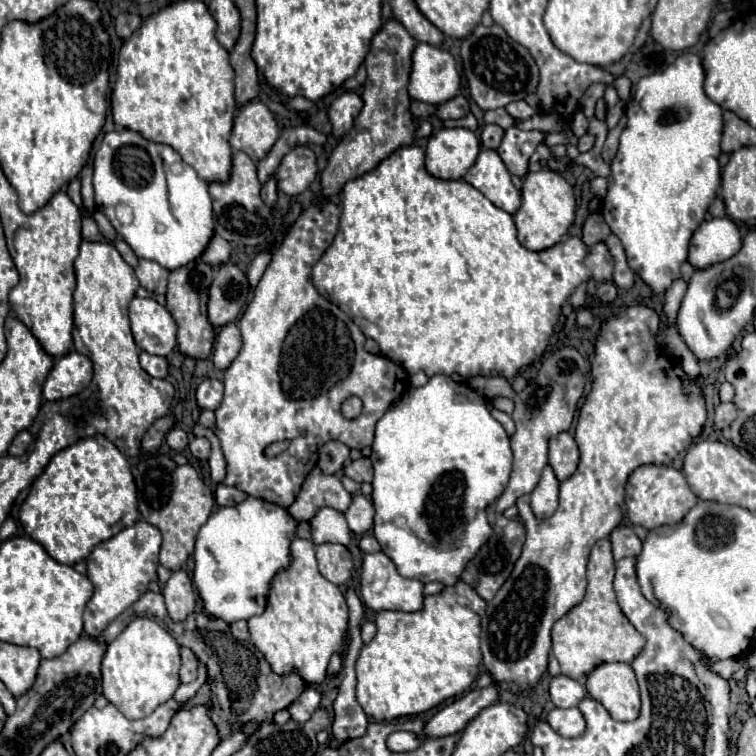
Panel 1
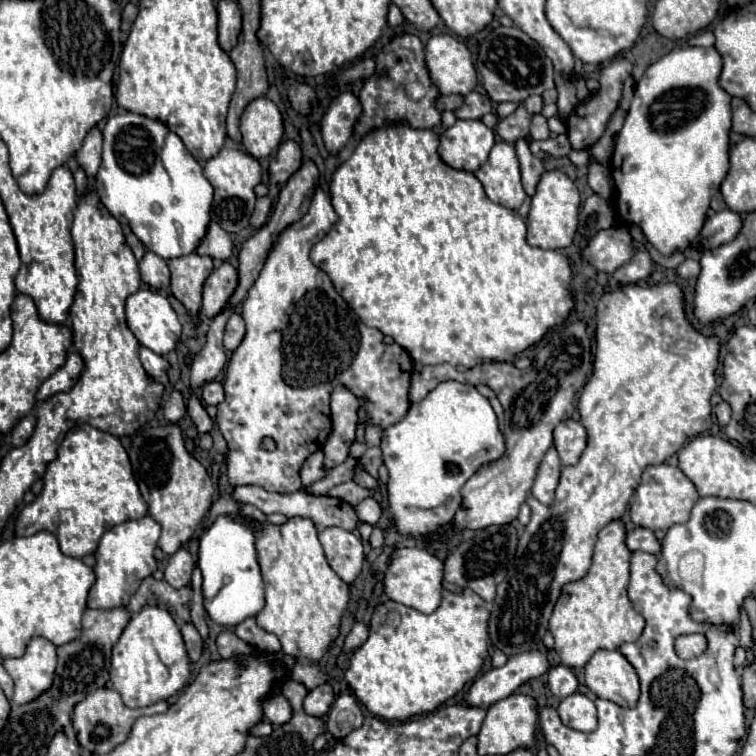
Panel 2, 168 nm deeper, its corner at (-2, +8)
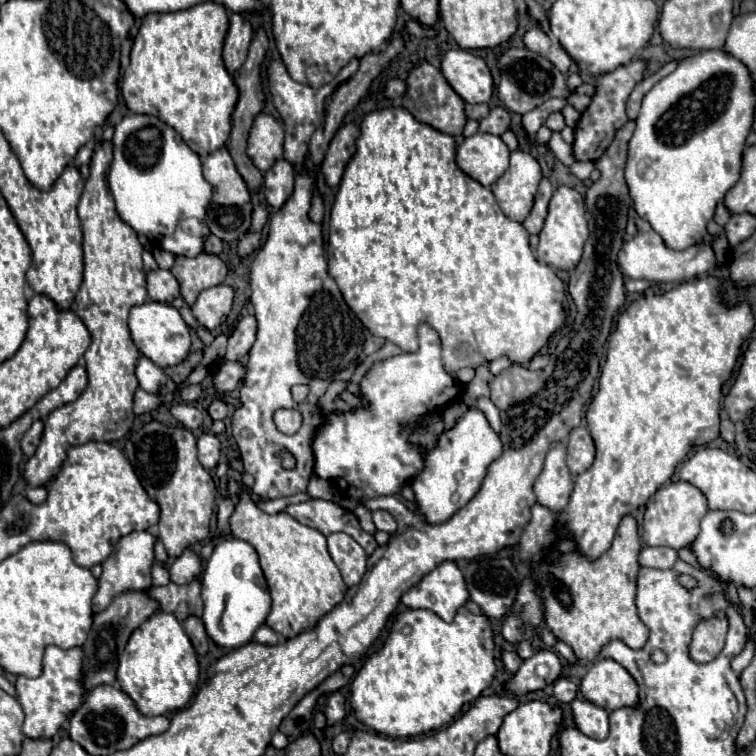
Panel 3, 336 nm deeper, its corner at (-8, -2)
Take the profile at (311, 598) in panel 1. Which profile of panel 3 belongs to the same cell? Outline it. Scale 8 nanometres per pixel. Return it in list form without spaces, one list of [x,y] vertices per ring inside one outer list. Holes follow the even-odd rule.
[[[234,480],[228,484],[228,490],[240,494],[240,502],[230,516],[232,534],[256,548],[270,588],[272,610],[266,618],[266,624],[284,638],[294,638],[306,630],[312,630],[336,604],[344,600],[348,590],[340,570],[328,554],[324,534],[316,528],[302,526],[284,512],[274,516],[264,514],[254,506],[246,490]]]

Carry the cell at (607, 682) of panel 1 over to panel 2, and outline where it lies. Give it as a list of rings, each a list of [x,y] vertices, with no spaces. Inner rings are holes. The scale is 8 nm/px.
[[[598,650],[584,666],[584,682],[598,698],[634,708],[640,696],[636,670],[618,650]]]

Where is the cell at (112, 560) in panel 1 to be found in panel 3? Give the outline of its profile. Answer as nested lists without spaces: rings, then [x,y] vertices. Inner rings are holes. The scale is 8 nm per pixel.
[[[130,532],[126,536],[122,536],[116,544],[112,554],[106,558],[106,562],[102,564],[104,572],[98,578],[98,592],[92,600],[92,610],[94,612],[102,612],[118,594],[130,590],[130,592],[148,592],[152,586],[152,564],[154,564],[154,542],[156,536],[150,532]]]

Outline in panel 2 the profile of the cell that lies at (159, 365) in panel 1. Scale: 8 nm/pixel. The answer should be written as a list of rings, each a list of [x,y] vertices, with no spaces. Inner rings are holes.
[[[140,348],[140,362],[142,362],[142,366],[144,366],[144,370],[146,370],[146,374],[150,376],[150,378],[160,378],[160,376],[164,376],[166,372],[168,372],[168,368],[170,368],[170,364],[162,358],[162,356],[158,356],[158,354],[154,354],[152,350],[148,350],[148,348]]]

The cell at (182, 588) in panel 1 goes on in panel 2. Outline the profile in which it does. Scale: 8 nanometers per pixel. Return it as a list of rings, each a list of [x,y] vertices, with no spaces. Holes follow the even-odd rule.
[[[178,550],[176,554],[172,554],[168,558],[168,564],[164,568],[164,578],[170,586],[174,588],[182,588],[186,584],[190,584],[190,574],[194,568],[194,560],[190,556],[188,550]]]

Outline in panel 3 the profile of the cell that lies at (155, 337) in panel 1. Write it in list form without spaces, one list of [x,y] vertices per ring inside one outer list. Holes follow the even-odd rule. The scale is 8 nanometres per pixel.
[[[152,300],[142,304],[142,306],[134,306],[130,310],[128,324],[130,324],[130,332],[132,332],[134,344],[156,366],[160,366],[160,368],[176,366],[188,356],[188,350],[190,350],[190,328],[186,326],[186,322],[182,320],[180,312],[174,306],[162,304],[162,302],[152,302]]]

